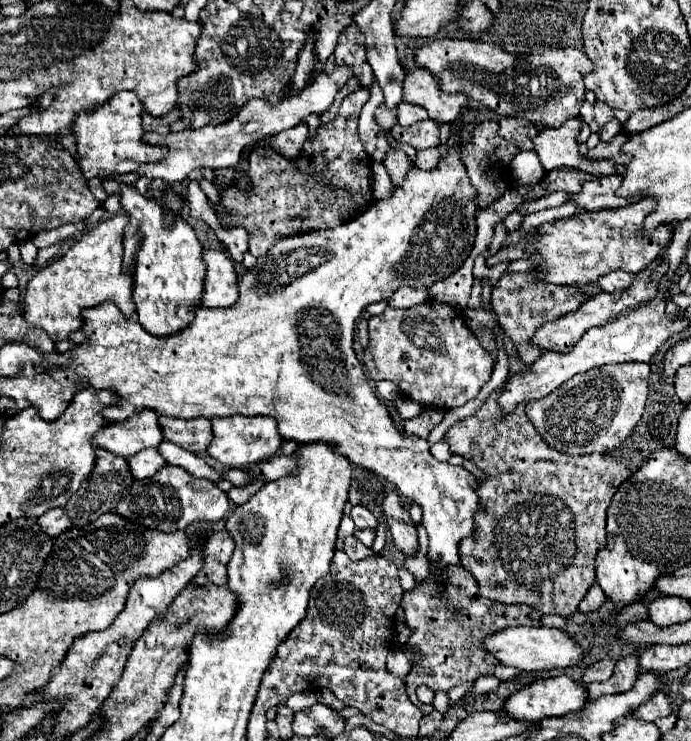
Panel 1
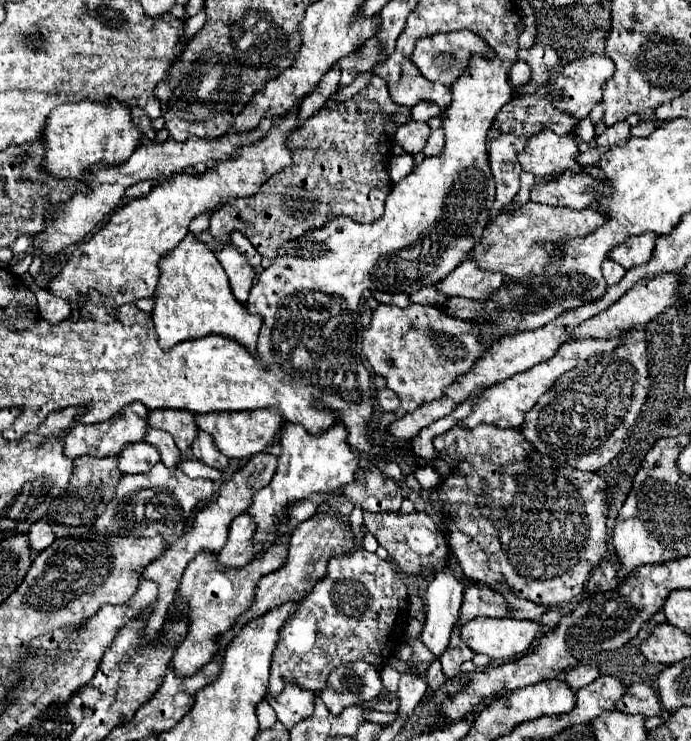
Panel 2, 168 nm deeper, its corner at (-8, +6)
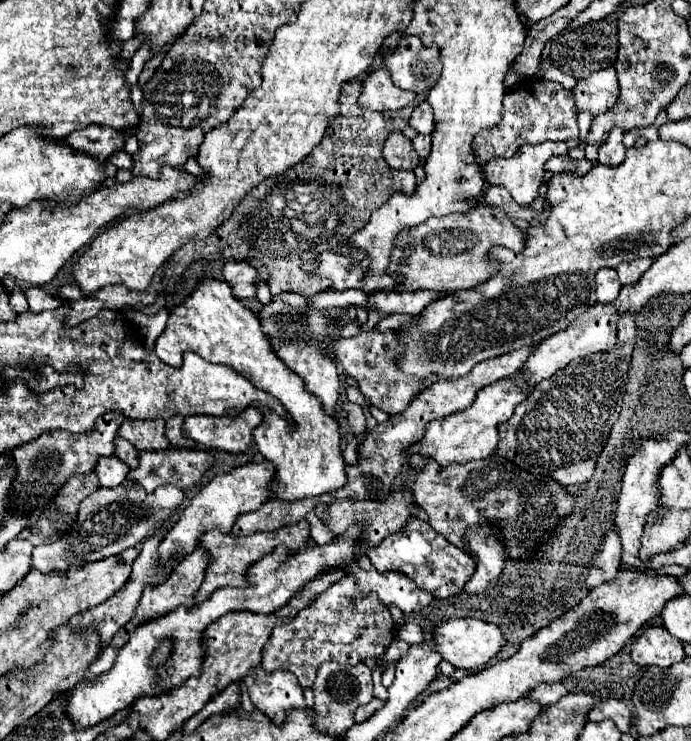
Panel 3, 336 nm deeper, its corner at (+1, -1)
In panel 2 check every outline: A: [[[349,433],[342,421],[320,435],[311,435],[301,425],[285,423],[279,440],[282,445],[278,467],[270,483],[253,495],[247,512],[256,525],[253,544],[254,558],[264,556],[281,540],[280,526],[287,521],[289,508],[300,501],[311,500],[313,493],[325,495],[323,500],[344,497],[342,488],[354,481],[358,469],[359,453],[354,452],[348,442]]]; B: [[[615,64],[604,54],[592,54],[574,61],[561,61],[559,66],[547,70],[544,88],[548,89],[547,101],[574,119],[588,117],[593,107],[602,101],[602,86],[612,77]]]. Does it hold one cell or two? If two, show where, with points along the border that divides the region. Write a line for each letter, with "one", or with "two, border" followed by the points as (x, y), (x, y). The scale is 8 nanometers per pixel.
A: one
B: one

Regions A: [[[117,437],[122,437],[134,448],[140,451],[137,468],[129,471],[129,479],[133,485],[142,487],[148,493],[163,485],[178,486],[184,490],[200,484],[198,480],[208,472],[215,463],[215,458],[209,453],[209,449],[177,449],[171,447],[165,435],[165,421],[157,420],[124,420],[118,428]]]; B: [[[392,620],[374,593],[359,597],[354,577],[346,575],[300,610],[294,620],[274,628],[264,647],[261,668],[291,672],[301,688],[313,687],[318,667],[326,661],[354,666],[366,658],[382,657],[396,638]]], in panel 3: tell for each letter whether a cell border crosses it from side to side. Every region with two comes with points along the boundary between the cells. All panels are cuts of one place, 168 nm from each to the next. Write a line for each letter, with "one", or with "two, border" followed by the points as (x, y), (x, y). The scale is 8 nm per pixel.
A: two, border (170, 447), (157, 451), (140, 451)
B: one

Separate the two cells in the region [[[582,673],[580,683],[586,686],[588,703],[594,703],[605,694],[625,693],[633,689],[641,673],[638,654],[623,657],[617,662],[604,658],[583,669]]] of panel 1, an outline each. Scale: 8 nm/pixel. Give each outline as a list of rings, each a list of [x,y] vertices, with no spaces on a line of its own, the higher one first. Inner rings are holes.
[[[637,653],[623,657],[623,659],[616,662],[613,674],[607,681],[587,684],[587,702],[594,703],[598,697],[605,694],[625,693],[633,689],[640,673]]]
[[[604,658],[589,665],[587,669],[583,669],[581,675],[581,685],[587,686],[588,683],[607,681],[613,674],[616,661],[610,658]]]

